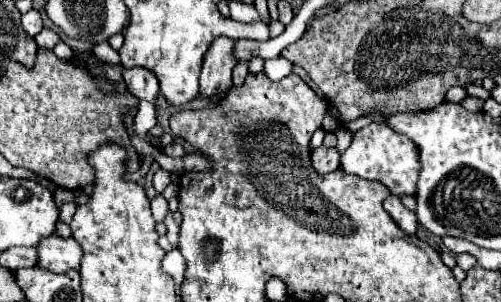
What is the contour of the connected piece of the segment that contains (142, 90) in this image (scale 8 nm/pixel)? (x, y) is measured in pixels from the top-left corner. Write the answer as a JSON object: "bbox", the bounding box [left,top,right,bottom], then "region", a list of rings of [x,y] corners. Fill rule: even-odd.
{"bbox":[124,68,158,102],"region":[[[124,68],[124,82],[128,84],[128,90],[138,96],[140,100],[146,100],[146,102],[156,102],[158,98],[158,80],[156,76],[146,70],[146,68]]]}

